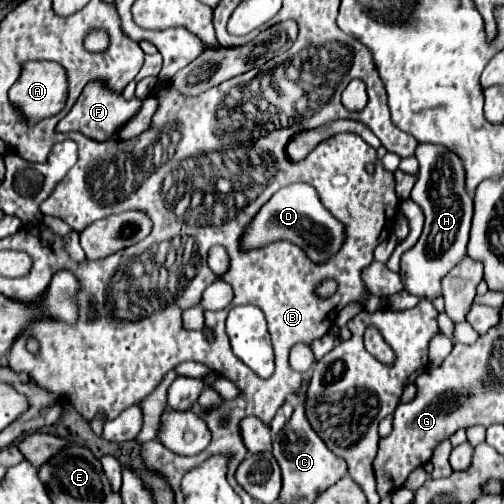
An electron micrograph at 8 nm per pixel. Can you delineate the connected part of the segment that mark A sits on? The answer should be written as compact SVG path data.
M27 61L22 65L22 75L10 91L10 101L26 113L30 121L38 121L42 117L50 117L58 113L68 97L68 79L66 69L52 61Z

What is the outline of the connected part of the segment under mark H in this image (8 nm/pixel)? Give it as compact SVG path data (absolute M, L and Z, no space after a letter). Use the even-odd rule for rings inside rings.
M422 143L416 147L416 159L420 163L420 171L410 199L422 207L426 223L418 243L402 255L400 277L404 291L416 295L418 299L434 301L436 297L442 297L442 277L446 277L446 273L466 257L472 197L464 189L462 163L454 157L454 153L446 153L442 145Z

